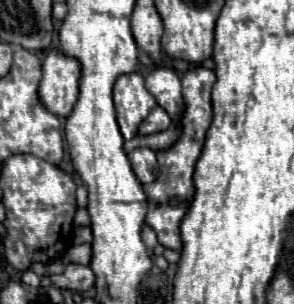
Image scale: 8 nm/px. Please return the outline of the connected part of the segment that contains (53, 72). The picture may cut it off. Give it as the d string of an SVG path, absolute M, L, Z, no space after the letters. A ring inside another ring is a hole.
M48 52L42 62L42 78L38 86L40 104L56 114L70 116L78 98L80 64L76 58L64 56L62 52Z

